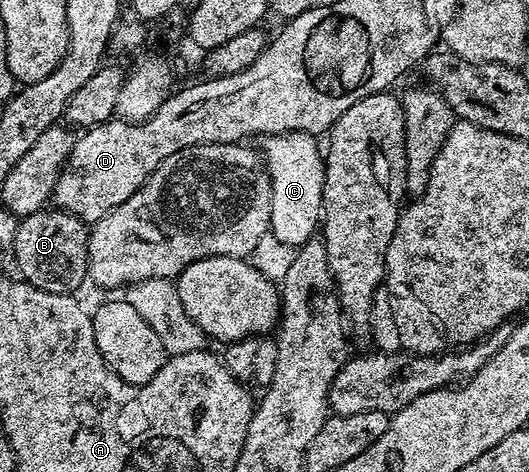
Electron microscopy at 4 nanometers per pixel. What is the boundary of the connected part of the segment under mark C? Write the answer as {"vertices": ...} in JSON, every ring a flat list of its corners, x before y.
{"vertices":[[285,132,261,139,261,153,271,176,271,226,270,234,280,242,300,247,313,239,323,211,325,159,316,142,317,137,308,132]]}

